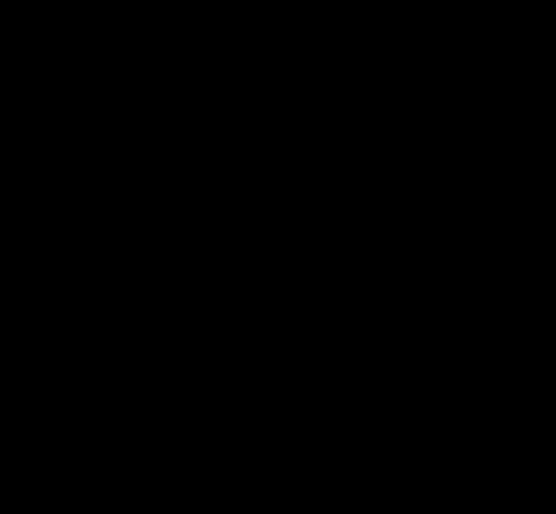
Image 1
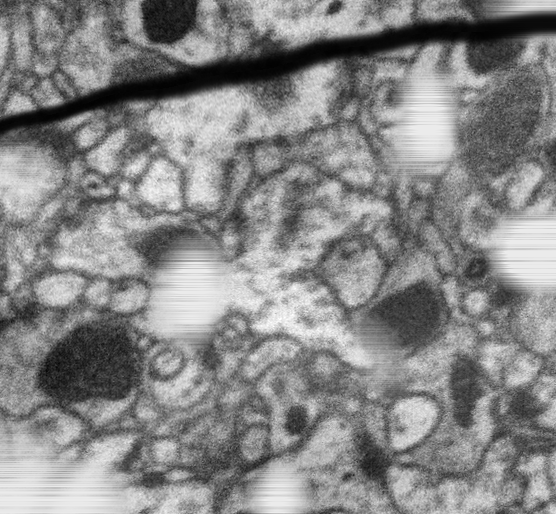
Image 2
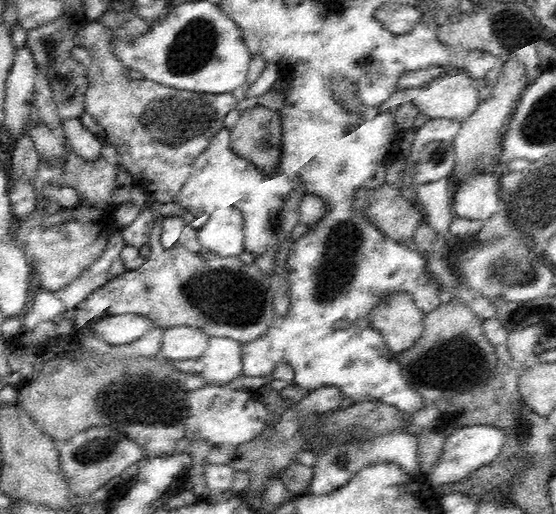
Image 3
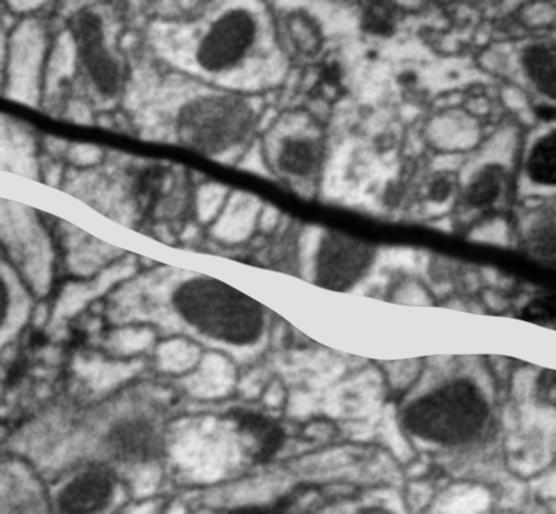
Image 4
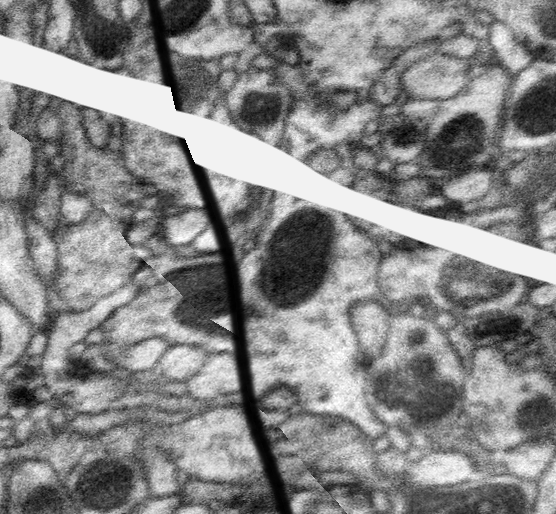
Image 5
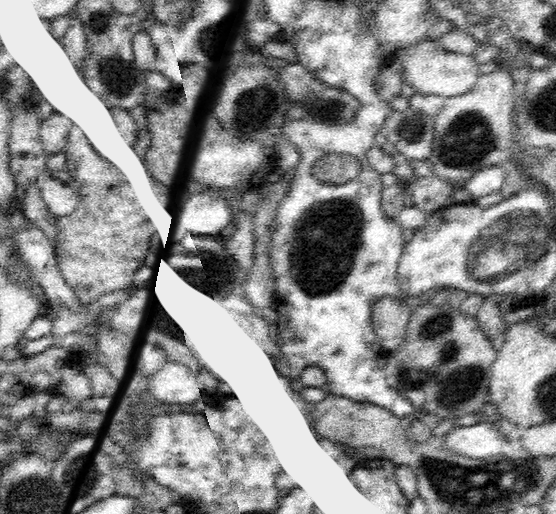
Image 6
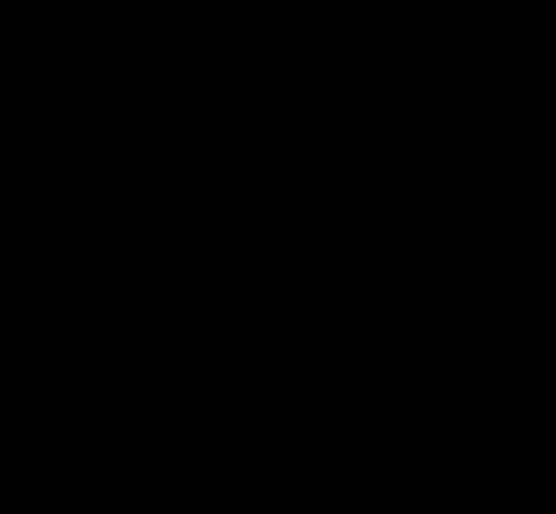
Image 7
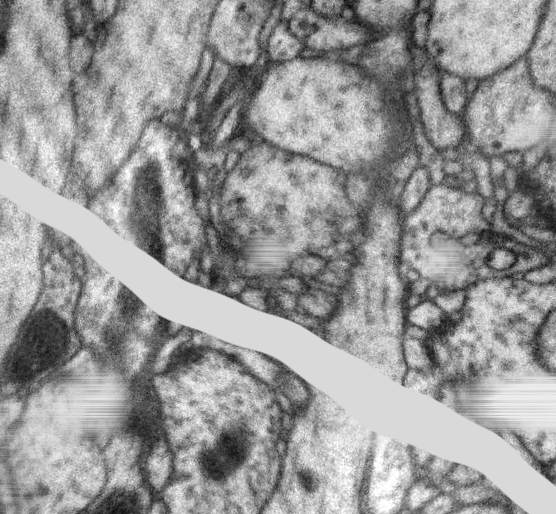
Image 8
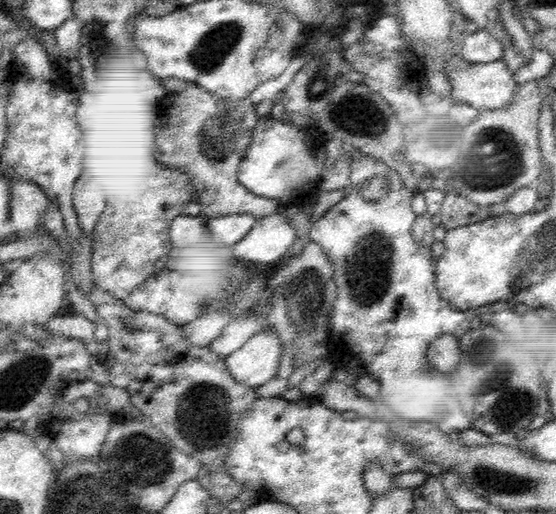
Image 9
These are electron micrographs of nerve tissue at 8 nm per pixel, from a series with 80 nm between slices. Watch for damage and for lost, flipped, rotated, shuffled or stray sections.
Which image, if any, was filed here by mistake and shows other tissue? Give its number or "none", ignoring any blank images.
8

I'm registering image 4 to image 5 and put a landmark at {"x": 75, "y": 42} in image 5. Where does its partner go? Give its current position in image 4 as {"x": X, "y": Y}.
{"x": 78, "y": 79}

